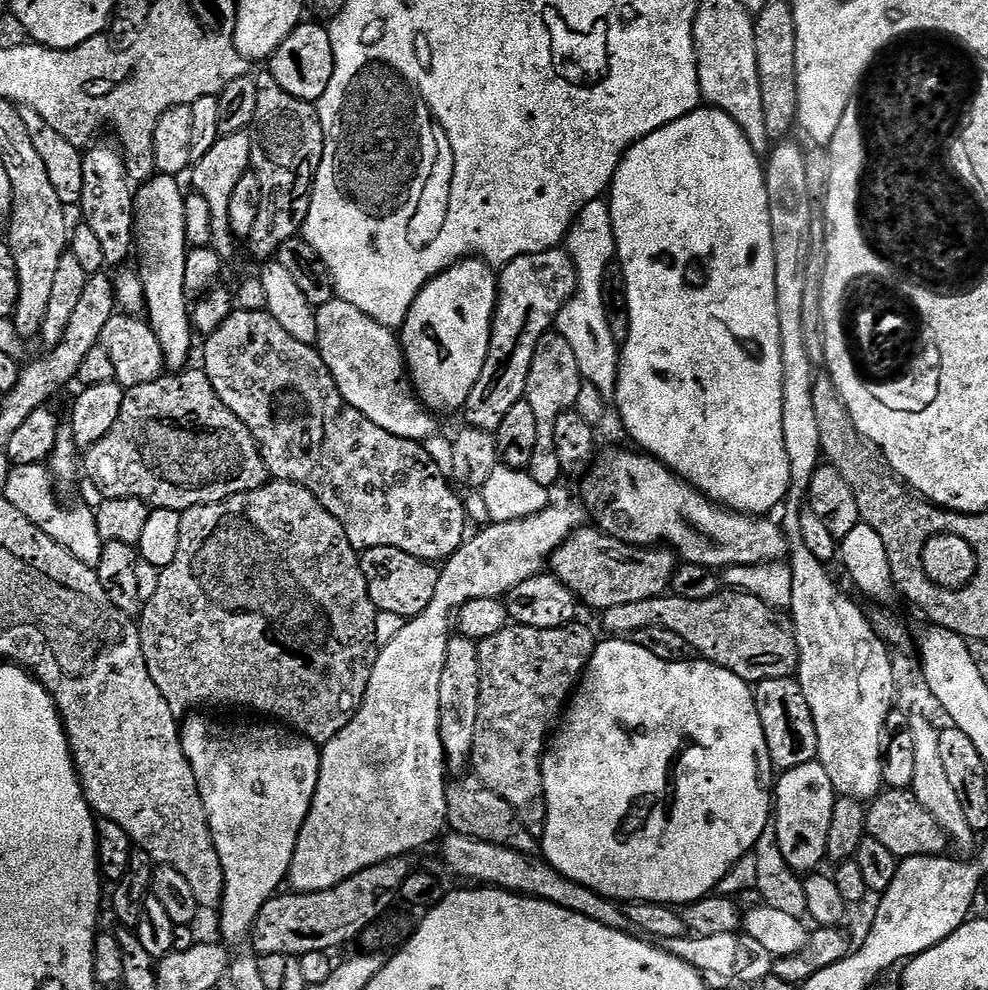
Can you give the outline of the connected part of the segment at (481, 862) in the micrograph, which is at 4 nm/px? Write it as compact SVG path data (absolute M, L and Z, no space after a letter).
M447 833L441 841L442 858L445 864L458 876L468 878L470 882L485 884L491 887L503 888L505 891L515 892L517 895L533 895L542 900L548 900L550 903L562 906L563 909L571 910L574 913L580 913L583 917L588 917L594 922L600 922L610 929L622 930L623 932L631 931L631 924L626 918L623 909L613 901L605 899L604 896L589 890L581 884L576 884L573 880L561 876L547 864L538 861L533 863L532 858L525 853L514 851L512 848L502 847L500 844L486 843L484 840L472 840L469 836L458 835L456 833Z

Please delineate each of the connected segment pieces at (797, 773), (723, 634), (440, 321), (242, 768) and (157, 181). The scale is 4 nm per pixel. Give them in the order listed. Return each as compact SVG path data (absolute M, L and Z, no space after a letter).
M816 760L806 762L797 768L790 768L779 773L780 781L776 784L776 822L778 846L782 856L797 874L815 873L820 863L826 860L826 834L830 830L830 818L834 814L834 806L838 794L826 775L826 770Z
M720 590L713 597L706 598L704 601L691 601L688 598L678 597L673 594L665 596L659 596L653 600L647 600L646 602L626 602L626 606L610 606L609 608L603 609L602 616L604 616L604 628L609 637L612 638L628 638L633 634L631 632L640 632L643 628L648 628L653 624L654 627L664 627L666 631L673 632L680 640L685 640L690 647L693 648L697 657L703 658L710 663L717 664L720 667L724 667L732 674L736 674L738 678L742 679L748 685L755 686L761 684L763 680L769 680L770 678L786 678L787 676L795 677L798 672L798 665L800 662L800 652L796 649L796 637L792 634L791 627L786 626L780 621L781 613L774 608L768 608L766 602L762 602L758 598L754 598L750 594L745 592L737 592L735 590Z
M465 258L459 264L451 264L444 272L439 272L436 277L428 281L418 294L418 298L414 298L414 302L410 306L410 310L404 319L403 328L399 329L400 347L404 349L404 362L408 370L412 387L415 388L417 396L420 397L421 404L433 414L441 414L440 412L456 412L459 413L465 402L470 398L470 390L474 390L474 382L478 382L478 374L482 374L482 366L486 366L486 354L490 350L490 334L492 333L492 319L496 313L496 290L498 287L498 276L494 271L493 265L487 264L486 261L479 258Z
M192 714L183 721L180 741L194 770L194 778L202 794L202 806L206 806L214 846L224 871L224 897L218 909L219 939L225 945L233 946L239 940L247 941L251 937L262 906L281 891L280 883L283 885L287 881L298 834L306 822L306 814L318 786L321 749L299 732L272 722L252 724L249 728L223 728L220 724L211 724L204 716L207 715Z
M157 174L150 180L145 180L135 189L134 203L136 205L136 234L134 248L140 252L138 271L140 280L144 284L144 303L146 305L146 319L158 338L158 346L162 346L165 365L172 370L180 370L189 363L188 355L192 352L192 318L190 315L190 300L186 295L185 275L186 260L190 245L186 238L186 214L184 213L185 193L180 192L181 181L175 176Z

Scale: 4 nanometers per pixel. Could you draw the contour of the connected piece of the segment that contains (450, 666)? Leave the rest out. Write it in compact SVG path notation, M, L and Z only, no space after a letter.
M459 634L453 635L446 646L446 664L442 666L440 699L440 738L447 767L469 767L474 746L474 726L478 726L478 694L480 693L480 659L477 641Z

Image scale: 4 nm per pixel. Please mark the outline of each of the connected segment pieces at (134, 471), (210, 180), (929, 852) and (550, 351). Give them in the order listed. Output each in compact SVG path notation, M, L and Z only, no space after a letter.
M199 367L191 368L161 375L159 380L125 391L118 422L114 422L106 438L86 449L82 456L83 471L88 471L101 497L113 500L133 496L152 508L183 514L199 504L217 504L269 483L260 445L250 430L220 401L206 373Z
M239 132L238 134L221 136L218 142L214 142L214 146L210 146L210 154L206 154L206 158L195 161L190 172L191 187L198 194L202 194L202 198L206 198L206 203L210 206L211 247L221 258L228 258L236 252L238 240L230 230L230 194L234 194L234 186L238 186L238 178L242 178L242 174L249 171L251 163L252 137L248 132Z
M890 788L881 791L867 805L864 814L864 831L867 836L882 842L890 854L897 858L906 856L943 856L947 844L950 844L949 837L945 835L937 821L930 816L915 794L903 788Z
M551 331L542 338L538 338L538 350L534 350L534 362L530 362L528 375L528 391L526 399L530 406L534 406L534 419L538 421L538 442L534 446L534 454L530 458L526 471L549 490L555 489L555 484L562 476L562 469L558 460L558 453L554 448L554 424L558 416L577 407L580 391L585 391L583 376L578 370L578 357L566 338L558 331Z

